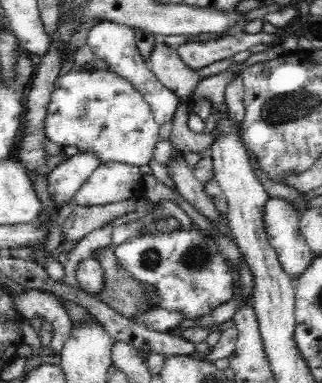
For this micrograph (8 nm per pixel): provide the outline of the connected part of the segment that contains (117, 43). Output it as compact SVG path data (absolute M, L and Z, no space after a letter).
M99 22L89 31L86 44L93 51L95 60L101 59L109 66L108 70L124 78L127 82L133 84L137 91L143 94L145 102L149 104L150 110L154 115L155 121L163 125L169 121L175 109L181 103L180 100L167 88L164 87L153 75L153 72L147 68L146 62L141 58L139 49L136 47L134 39L134 29L123 24L112 22Z

